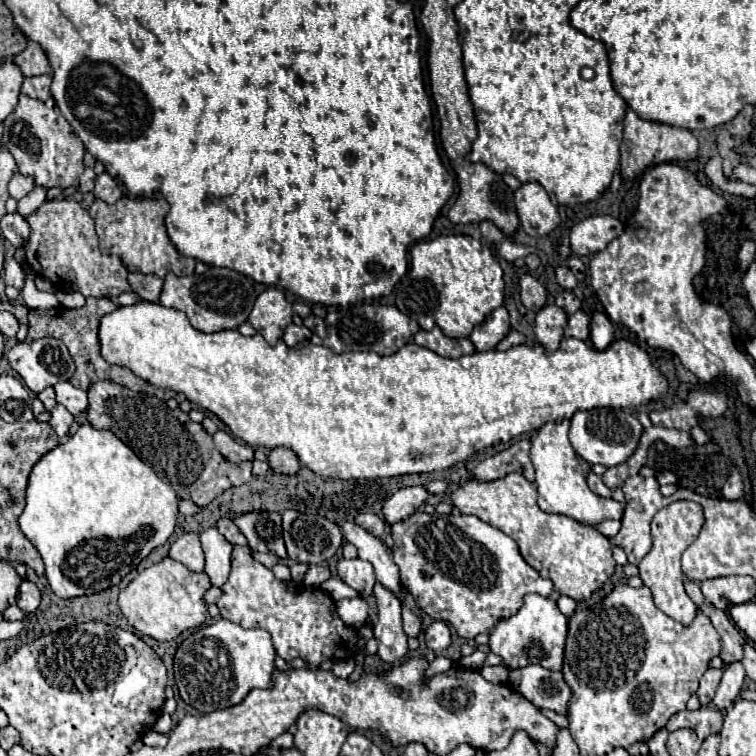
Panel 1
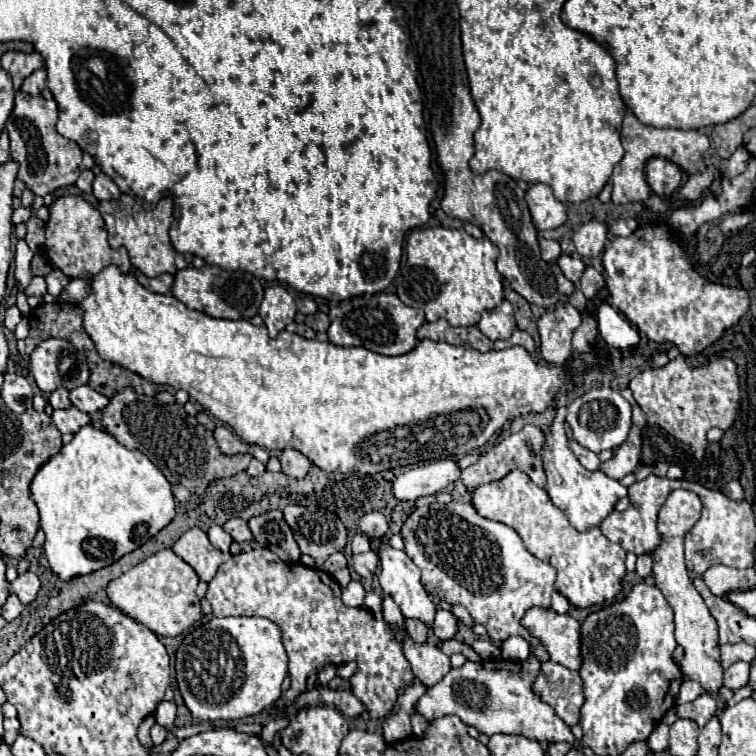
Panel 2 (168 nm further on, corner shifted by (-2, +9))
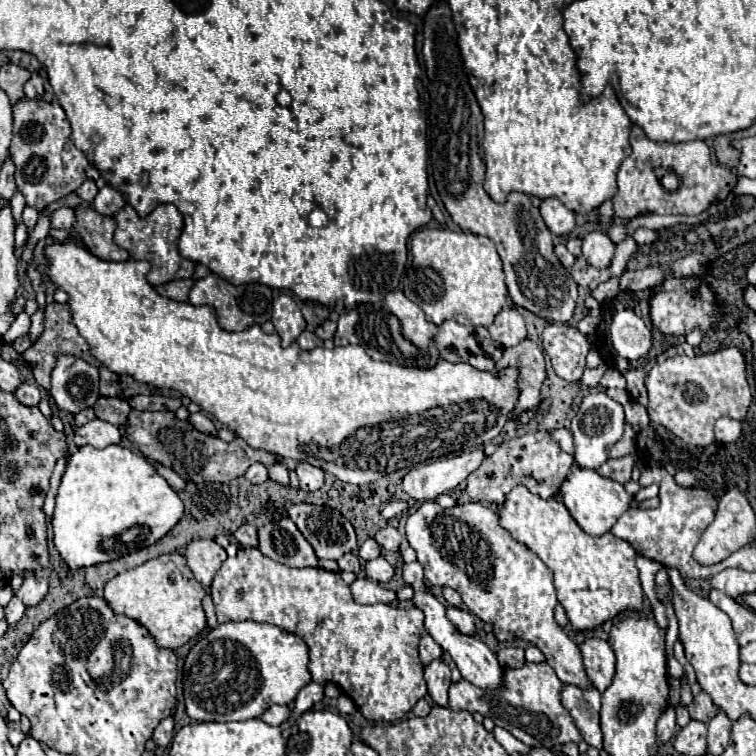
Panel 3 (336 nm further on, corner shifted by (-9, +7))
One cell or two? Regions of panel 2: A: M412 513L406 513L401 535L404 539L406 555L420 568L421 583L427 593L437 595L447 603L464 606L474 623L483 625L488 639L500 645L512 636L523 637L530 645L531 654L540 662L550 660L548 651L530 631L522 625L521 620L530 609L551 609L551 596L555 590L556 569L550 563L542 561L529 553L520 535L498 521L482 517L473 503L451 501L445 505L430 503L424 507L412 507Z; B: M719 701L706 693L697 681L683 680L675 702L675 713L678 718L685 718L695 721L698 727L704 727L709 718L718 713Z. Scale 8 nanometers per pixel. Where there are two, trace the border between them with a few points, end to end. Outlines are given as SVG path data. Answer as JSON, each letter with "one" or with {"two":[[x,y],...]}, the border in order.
{"A":"one","B":{"two":[[705,692],[699,694],[690,702],[675,706]]}}

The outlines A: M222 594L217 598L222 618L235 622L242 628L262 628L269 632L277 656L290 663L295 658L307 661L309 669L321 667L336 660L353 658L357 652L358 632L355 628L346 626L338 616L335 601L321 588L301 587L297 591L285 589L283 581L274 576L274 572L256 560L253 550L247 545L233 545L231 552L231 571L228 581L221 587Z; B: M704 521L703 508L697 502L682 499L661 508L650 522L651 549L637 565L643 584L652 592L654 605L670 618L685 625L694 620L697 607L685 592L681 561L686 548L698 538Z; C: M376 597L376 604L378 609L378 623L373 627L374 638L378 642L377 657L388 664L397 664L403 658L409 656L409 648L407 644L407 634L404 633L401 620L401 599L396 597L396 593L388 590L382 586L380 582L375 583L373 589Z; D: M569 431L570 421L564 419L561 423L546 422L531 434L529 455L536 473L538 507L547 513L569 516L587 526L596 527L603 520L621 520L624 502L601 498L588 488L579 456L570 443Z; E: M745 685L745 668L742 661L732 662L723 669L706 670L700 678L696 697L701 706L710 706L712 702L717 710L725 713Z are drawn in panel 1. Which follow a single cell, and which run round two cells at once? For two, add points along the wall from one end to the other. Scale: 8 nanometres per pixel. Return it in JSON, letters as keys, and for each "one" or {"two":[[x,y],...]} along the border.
{"A":"one","B":"one","C":"one","D":"one","E":{"two":[[723,668],[719,683],[711,698],[712,701]]}}

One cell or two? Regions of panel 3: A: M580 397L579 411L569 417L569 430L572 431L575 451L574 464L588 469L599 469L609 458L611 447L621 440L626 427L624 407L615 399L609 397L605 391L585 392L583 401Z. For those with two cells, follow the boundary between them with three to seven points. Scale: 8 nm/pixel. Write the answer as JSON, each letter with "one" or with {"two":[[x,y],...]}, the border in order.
{"A":"one"}

